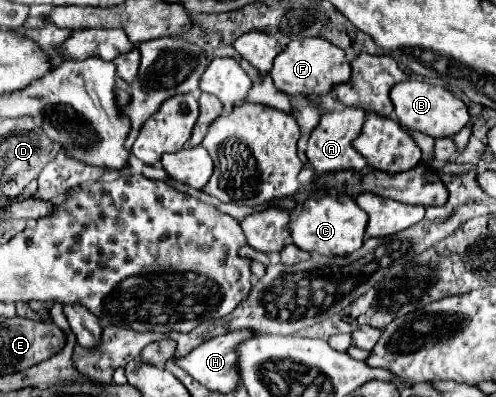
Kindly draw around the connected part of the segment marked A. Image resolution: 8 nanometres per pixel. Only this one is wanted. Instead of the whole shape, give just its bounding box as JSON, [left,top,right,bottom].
[306,107,366,175]

